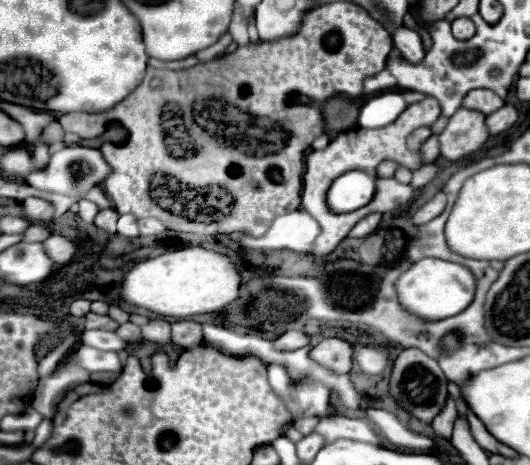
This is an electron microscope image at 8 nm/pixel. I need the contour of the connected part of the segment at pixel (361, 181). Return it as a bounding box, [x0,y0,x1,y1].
[327,172,377,214]

